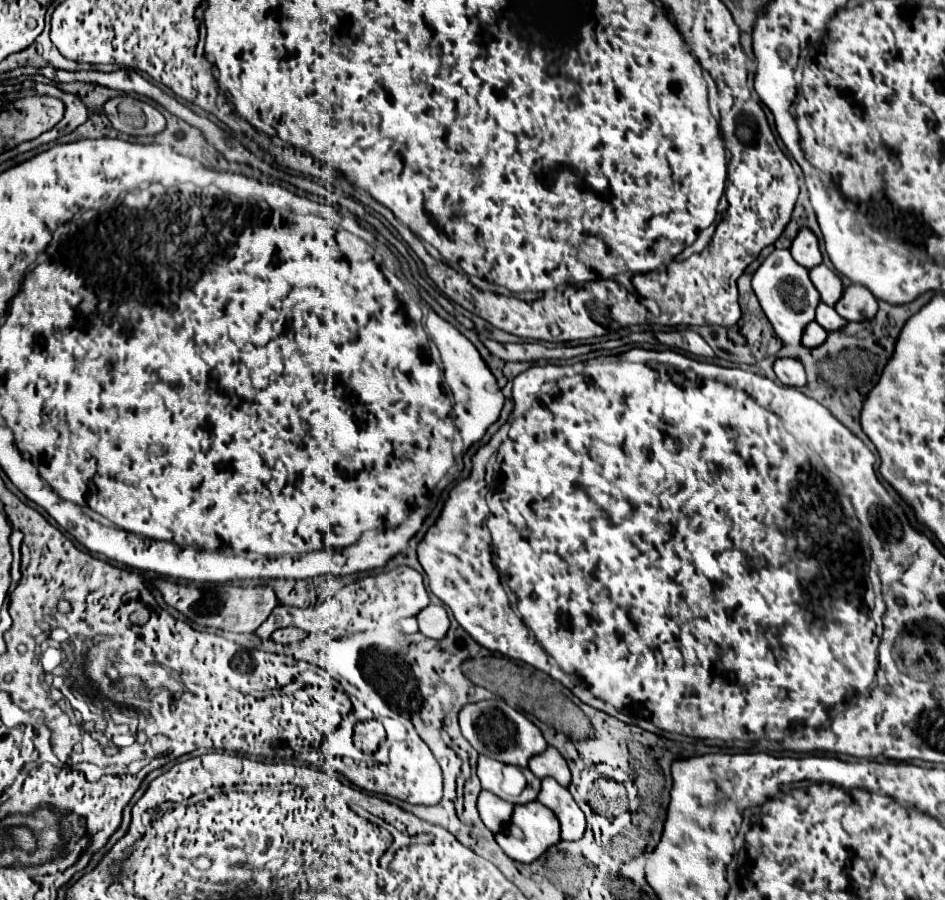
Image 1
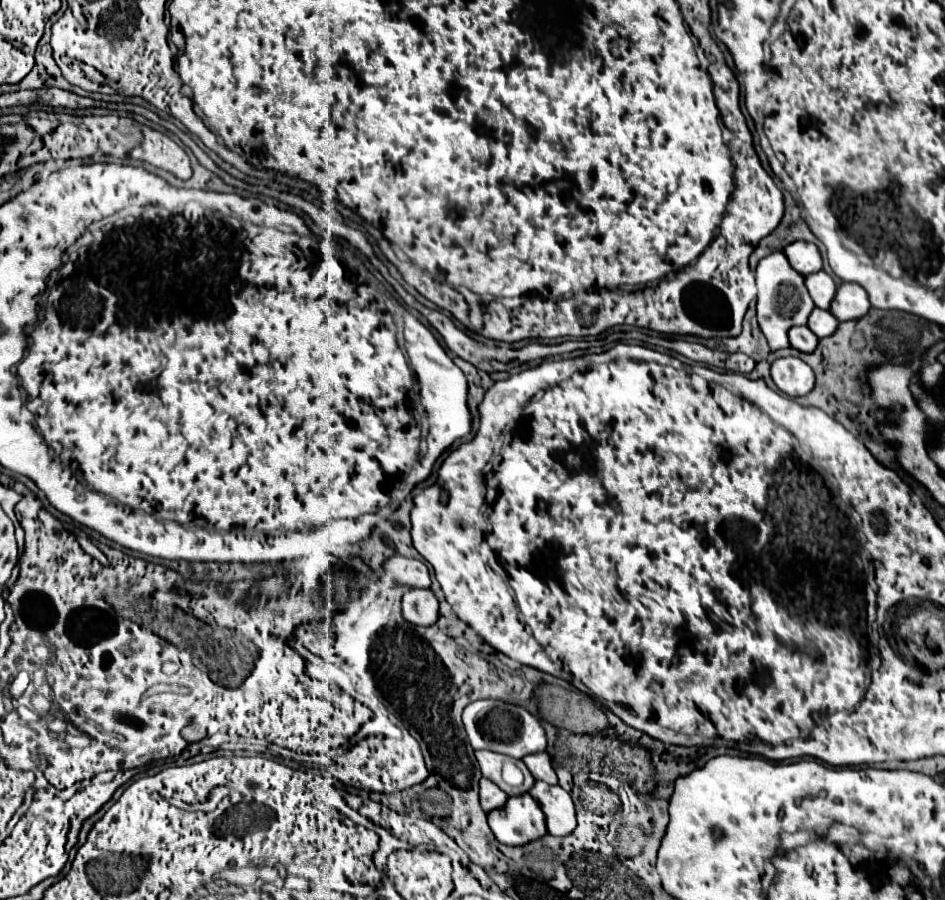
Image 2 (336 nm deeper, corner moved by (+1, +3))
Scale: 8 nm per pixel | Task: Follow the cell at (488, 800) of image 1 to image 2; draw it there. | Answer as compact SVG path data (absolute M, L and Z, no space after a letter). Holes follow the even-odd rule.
M483 778L483 780L481 780L479 798L481 798L481 808L483 808L483 812L491 812L491 810L503 806L509 796L507 796L501 788L497 788L491 780Z

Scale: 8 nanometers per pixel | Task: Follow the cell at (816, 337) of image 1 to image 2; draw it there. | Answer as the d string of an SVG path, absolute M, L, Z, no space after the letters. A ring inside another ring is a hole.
M795 326L789 330L789 342L791 342L791 348L799 352L813 352L817 348L819 338L807 326Z

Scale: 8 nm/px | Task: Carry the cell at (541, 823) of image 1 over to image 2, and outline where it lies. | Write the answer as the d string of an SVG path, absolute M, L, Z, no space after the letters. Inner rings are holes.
M529 794L509 798L499 812L501 814L495 816L497 830L507 832L507 836L521 838L521 846L547 834L545 814L539 810L539 804Z

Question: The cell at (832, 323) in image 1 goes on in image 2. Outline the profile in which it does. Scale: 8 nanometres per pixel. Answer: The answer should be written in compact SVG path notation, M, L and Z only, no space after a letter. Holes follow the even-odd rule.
M815 308L809 316L809 322L807 326L811 328L813 334L817 334L817 338L825 338L825 336L831 336L837 326L839 326L839 320L829 312L829 310L821 310L821 308Z

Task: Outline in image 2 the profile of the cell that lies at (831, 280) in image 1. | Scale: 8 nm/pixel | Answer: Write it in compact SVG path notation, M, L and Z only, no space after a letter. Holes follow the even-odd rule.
M821 270L821 272L809 274L805 278L805 282L807 282L807 290L809 290L815 306L823 308L823 310L829 310L829 304L831 304L833 296L835 296L835 290L837 290L833 278L827 272Z

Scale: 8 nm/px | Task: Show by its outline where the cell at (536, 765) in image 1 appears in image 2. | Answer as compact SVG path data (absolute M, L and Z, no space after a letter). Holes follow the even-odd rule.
M547 752L529 754L527 758L523 758L523 762L531 770L531 774L535 776L535 780L543 780L547 784L557 784L557 774L555 774L551 756Z

